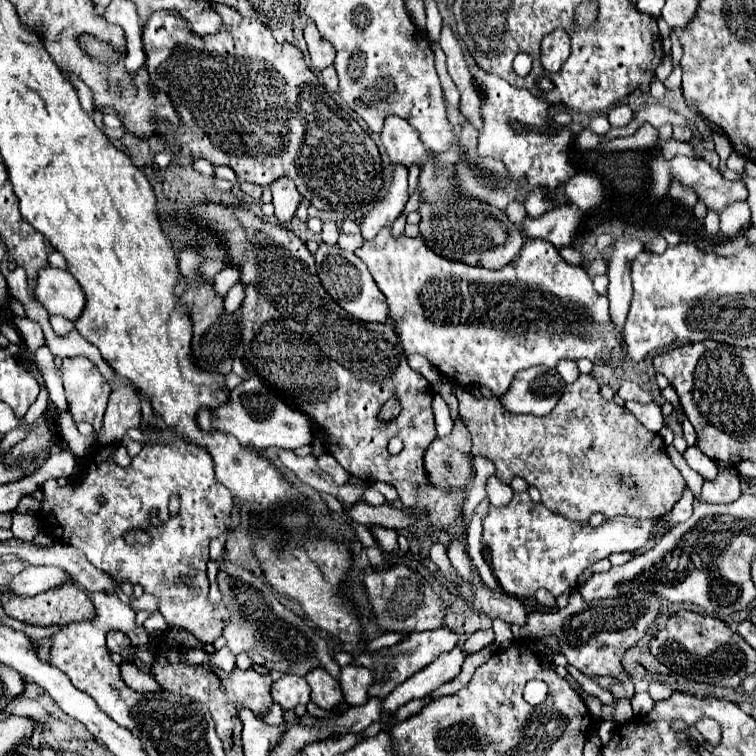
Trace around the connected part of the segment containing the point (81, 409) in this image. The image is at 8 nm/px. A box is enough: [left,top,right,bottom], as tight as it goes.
[62,356,111,430]

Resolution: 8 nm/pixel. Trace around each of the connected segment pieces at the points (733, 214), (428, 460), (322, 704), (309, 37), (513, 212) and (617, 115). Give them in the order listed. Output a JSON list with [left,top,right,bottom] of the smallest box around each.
[[719,200,751,240],[425,418,471,488],[307,668,343,710],[305,24,335,72],[505,200,525,224],[607,104,633,128]]

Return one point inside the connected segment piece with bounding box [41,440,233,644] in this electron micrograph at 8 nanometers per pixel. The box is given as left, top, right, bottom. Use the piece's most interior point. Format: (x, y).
(172, 567)

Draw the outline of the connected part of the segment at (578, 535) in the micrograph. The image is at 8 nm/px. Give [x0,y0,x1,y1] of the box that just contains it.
[483,492,669,598]

